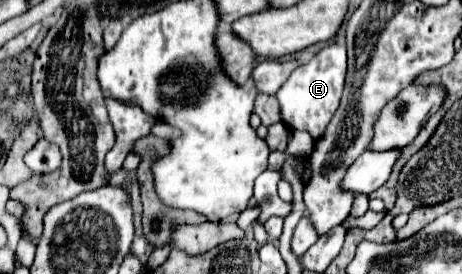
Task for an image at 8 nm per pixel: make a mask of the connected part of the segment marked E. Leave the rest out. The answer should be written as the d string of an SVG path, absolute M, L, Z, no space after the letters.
M329 44L323 50L319 50L307 64L297 66L275 94L281 108L281 122L289 130L305 130L315 140L319 140L331 116L335 114L335 108L339 106L345 82L345 70L347 70L347 56L343 44Z

